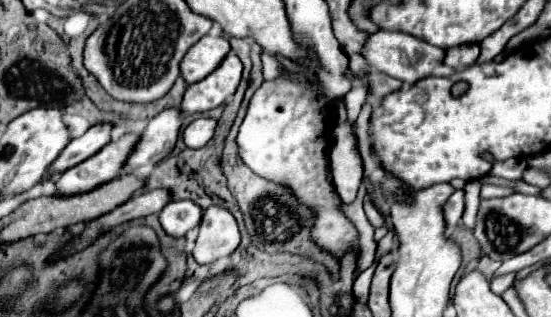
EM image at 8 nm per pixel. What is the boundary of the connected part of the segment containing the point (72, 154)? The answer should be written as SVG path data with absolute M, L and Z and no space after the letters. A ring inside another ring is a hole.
M97 124L97 126L91 126L83 136L73 138L67 144L67 148L59 154L59 158L51 164L43 182L49 182L55 174L61 174L61 172L77 166L79 162L87 160L89 156L97 154L109 142L109 134L111 134L109 124Z

